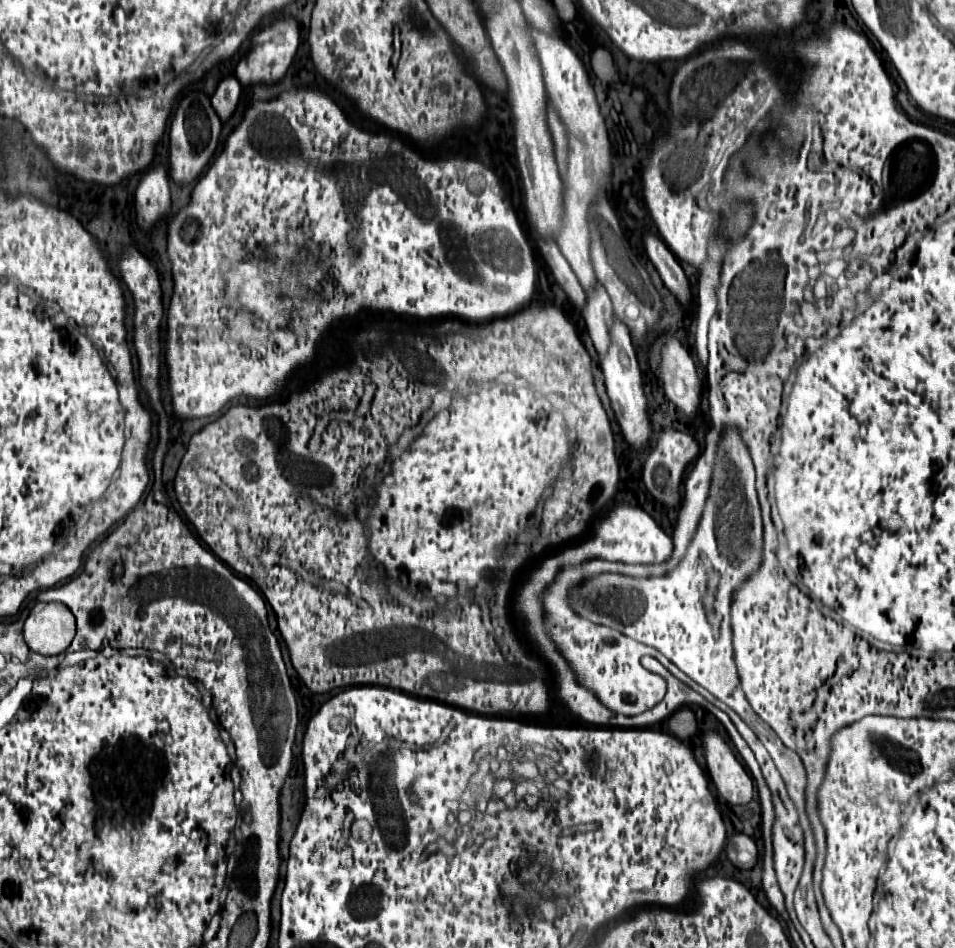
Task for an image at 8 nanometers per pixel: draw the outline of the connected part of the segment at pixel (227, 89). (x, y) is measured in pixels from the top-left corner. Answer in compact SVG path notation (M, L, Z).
M235 75L221 79L221 83L215 89L215 95L211 97L211 103L217 111L217 115L221 117L221 121L227 121L231 117L231 113L237 107L239 95L241 95L241 83Z

